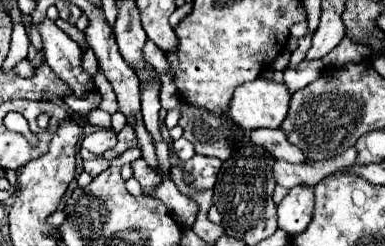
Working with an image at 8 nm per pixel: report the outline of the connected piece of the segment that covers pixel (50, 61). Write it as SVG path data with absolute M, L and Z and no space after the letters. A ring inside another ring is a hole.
M45 17L35 27L43 39L43 57L47 65L57 73L57 77L61 77L75 91L77 97L93 91L93 79L81 67L81 47L69 35L65 35L49 17Z

